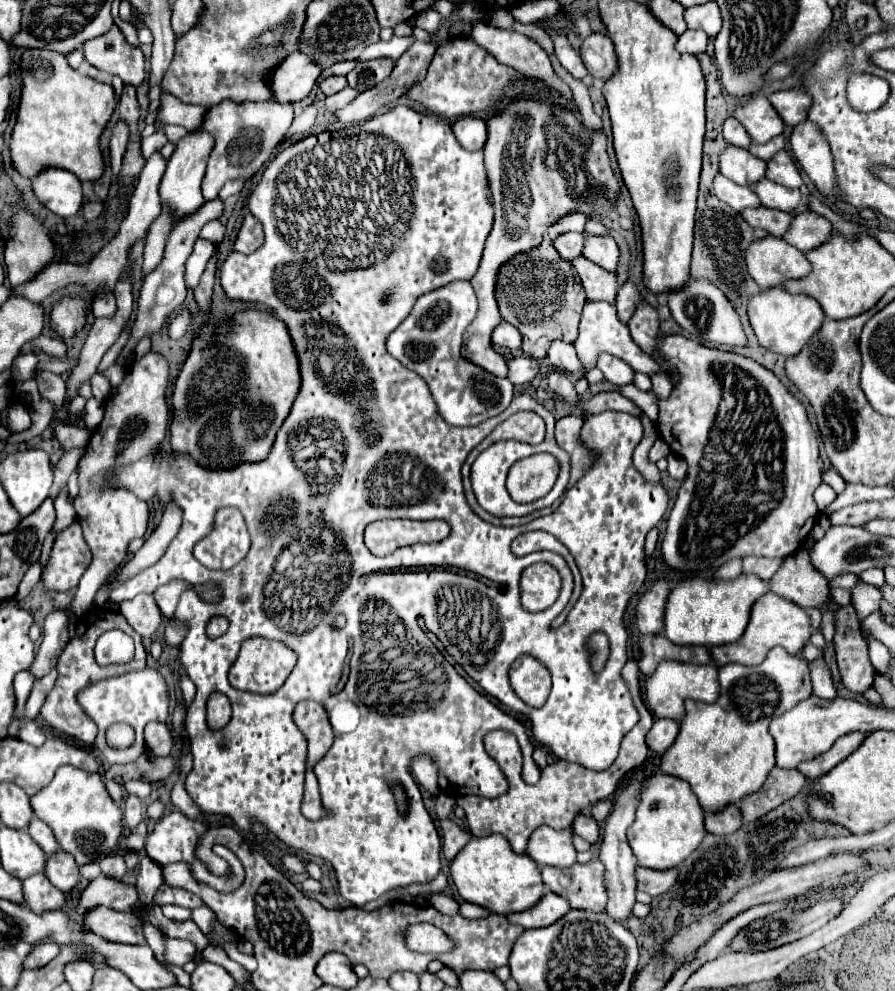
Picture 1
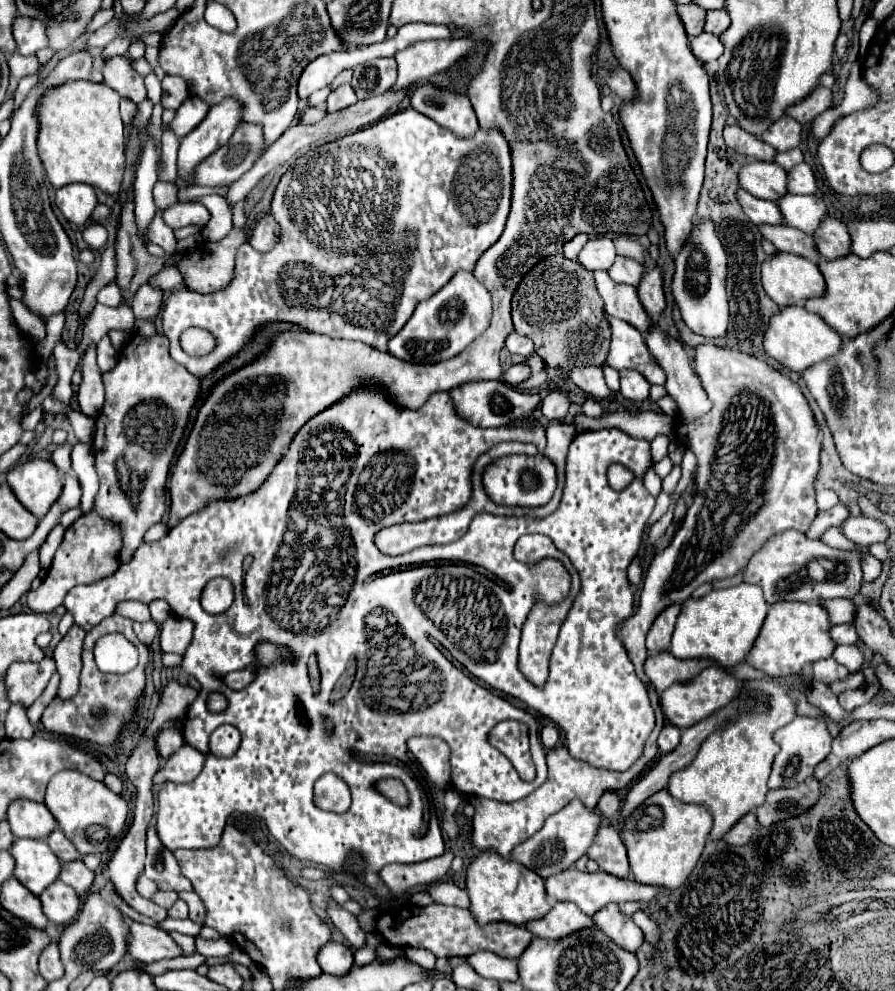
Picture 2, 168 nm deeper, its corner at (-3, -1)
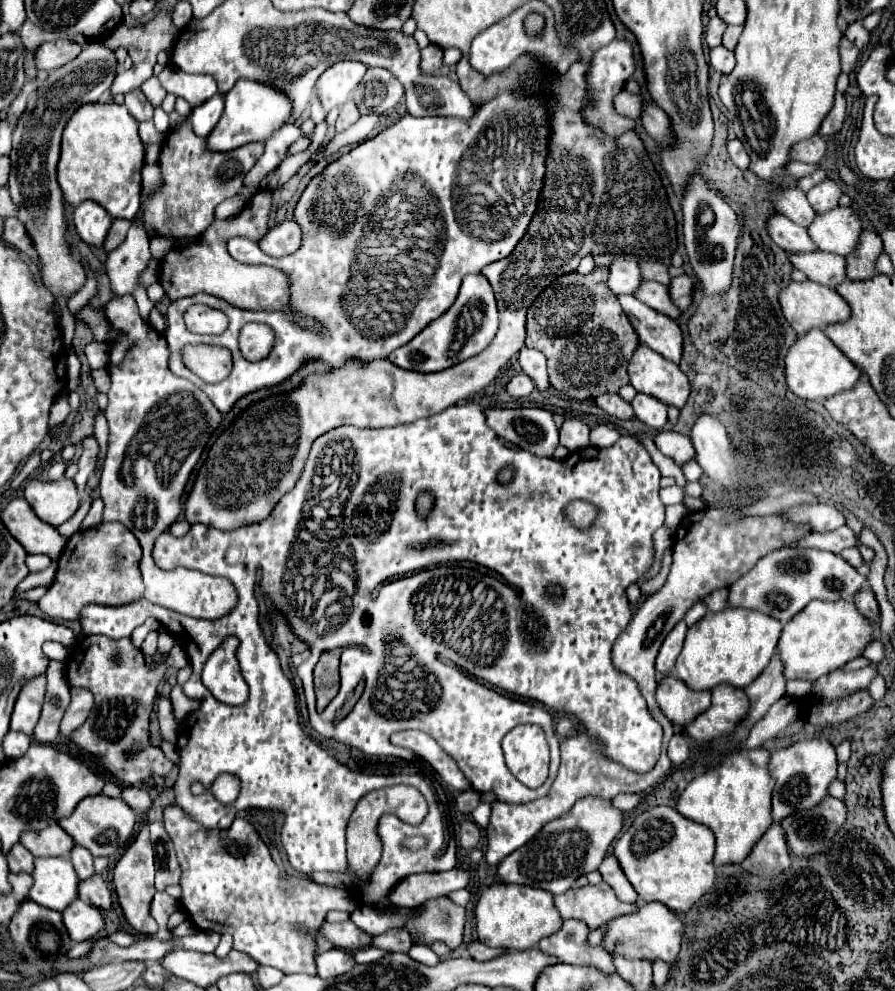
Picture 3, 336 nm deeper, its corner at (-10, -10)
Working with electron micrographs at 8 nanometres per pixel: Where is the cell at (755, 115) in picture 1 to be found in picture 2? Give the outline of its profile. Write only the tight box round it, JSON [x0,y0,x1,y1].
[761,115,801,151]

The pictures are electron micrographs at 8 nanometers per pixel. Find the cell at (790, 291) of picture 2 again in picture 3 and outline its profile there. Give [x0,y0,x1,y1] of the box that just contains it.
[780,282,850,334]

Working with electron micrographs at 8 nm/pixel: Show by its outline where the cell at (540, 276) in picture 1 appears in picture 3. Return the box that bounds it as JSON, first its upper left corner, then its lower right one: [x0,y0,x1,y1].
[526,268,640,400]

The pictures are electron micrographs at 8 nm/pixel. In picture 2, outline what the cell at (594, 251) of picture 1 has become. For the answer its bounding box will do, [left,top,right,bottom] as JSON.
[609,255,643,285]

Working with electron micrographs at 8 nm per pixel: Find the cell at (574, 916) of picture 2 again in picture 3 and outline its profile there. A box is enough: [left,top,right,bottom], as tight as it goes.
[538,920,616,974]

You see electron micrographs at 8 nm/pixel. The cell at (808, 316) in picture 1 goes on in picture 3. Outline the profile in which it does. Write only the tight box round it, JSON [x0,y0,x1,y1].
[786,330,860,400]

